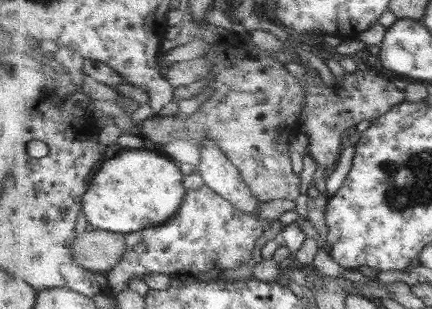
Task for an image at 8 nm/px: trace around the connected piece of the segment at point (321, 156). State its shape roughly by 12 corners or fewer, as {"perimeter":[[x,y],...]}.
{"perimeter":[[369,69],[303,81],[309,155],[331,172],[341,136],[407,100]]}

